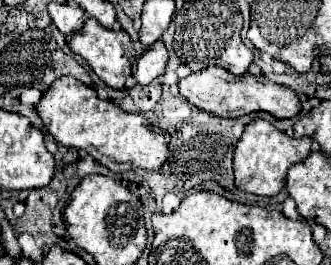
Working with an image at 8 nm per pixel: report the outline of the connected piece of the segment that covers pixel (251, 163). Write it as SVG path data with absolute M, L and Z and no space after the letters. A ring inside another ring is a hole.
M262 118L252 120L244 128L244 134L240 136L240 140L238 140L236 148L234 148L236 186L240 190L244 190L244 192L260 194L260 196L278 194L286 184L288 168L308 158L308 154L312 152L312 142L314 140L310 140L310 138L288 136L288 134L276 130L270 122L266 122Z

